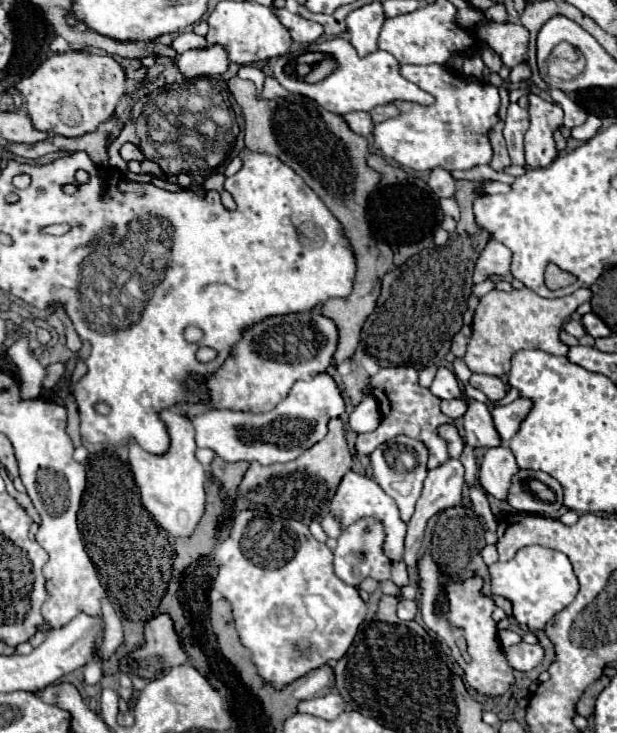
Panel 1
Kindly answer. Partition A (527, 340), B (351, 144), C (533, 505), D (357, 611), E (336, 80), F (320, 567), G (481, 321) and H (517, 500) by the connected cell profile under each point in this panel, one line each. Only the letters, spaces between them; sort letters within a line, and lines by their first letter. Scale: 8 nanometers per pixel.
A G
B
C H
D F
E

